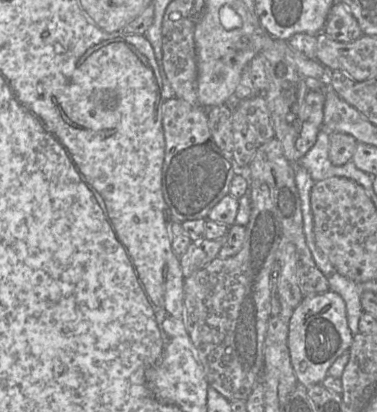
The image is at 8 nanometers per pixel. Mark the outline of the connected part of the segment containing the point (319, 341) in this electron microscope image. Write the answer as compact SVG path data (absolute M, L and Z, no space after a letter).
M327 291L305 297L292 313L286 338L298 384L320 384L328 376L328 370L335 360L348 351L353 336L348 326L345 301L339 294Z

